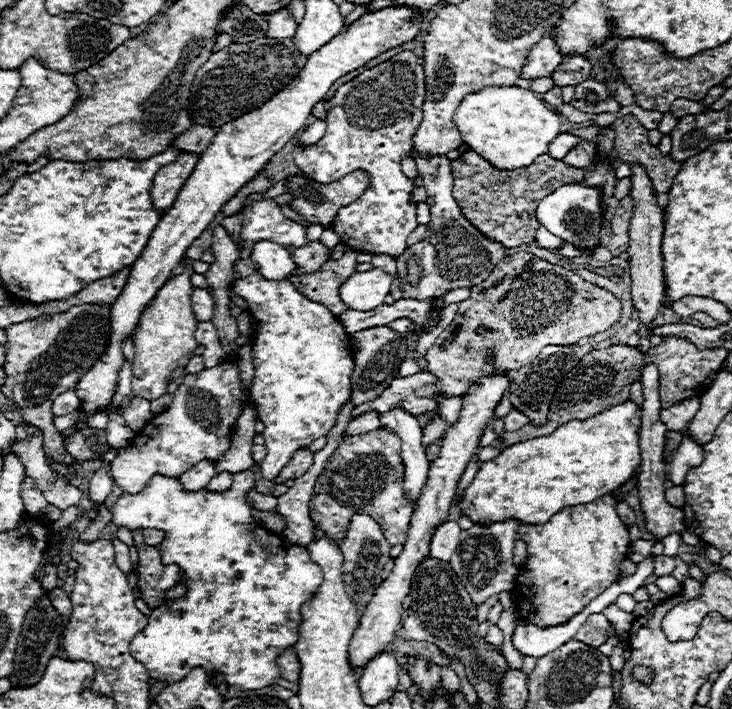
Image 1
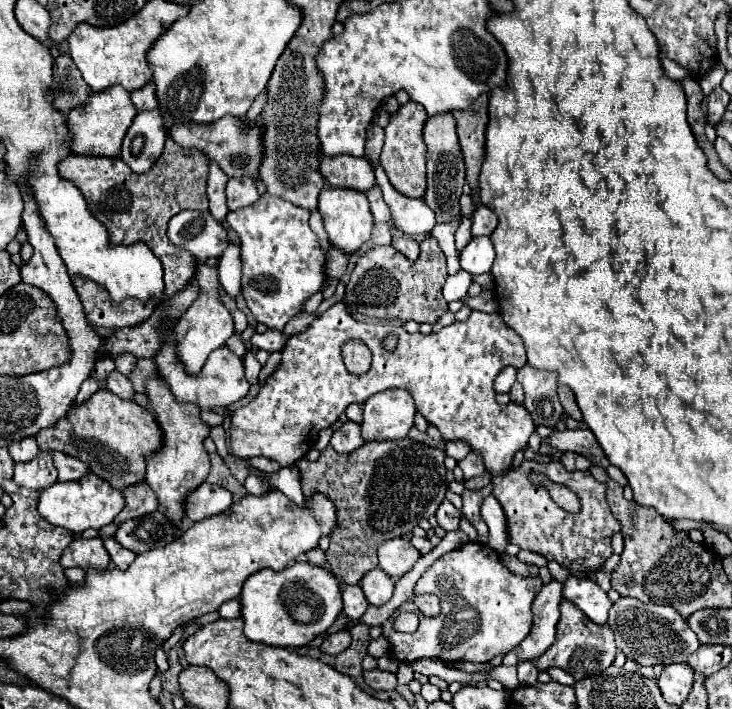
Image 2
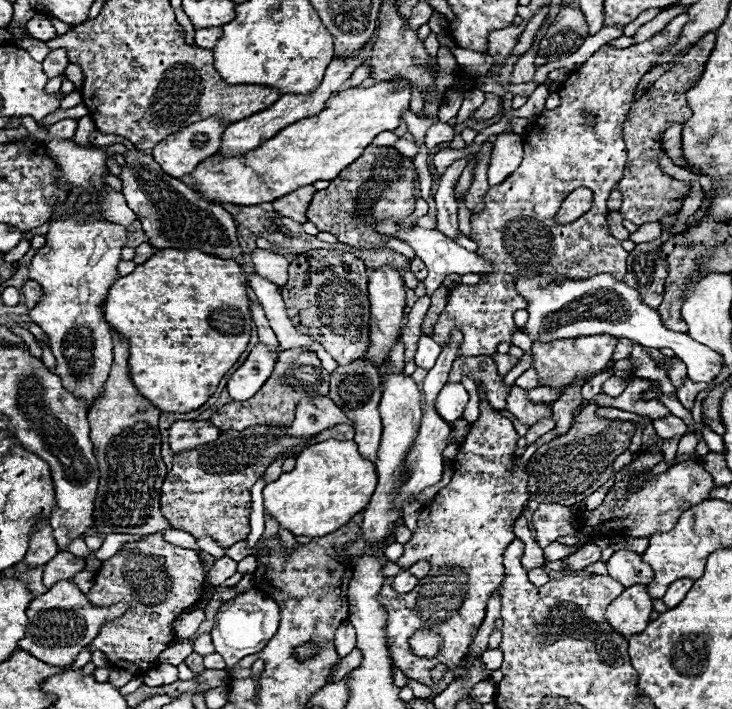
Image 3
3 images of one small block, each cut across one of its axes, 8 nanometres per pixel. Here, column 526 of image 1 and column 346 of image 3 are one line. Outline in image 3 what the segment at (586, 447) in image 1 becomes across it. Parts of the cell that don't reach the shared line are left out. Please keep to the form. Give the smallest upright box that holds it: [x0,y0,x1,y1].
[264,440,376,538]

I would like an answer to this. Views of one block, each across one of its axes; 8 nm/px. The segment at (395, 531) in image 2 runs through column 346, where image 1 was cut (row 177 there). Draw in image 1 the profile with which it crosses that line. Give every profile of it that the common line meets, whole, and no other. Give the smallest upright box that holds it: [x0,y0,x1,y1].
[452,150,584,248]

